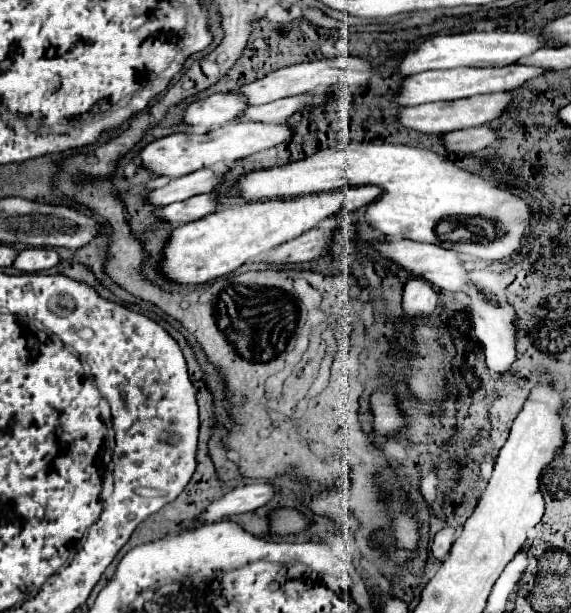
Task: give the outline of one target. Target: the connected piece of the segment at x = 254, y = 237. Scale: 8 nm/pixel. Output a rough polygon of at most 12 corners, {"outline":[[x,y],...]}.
{"outline":[[353,186],[223,208],[177,226],[161,270],[215,280],[379,198]]}

